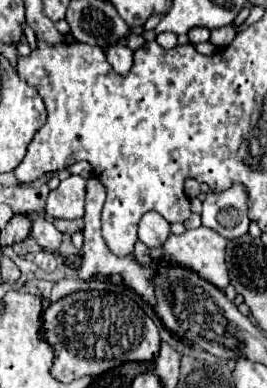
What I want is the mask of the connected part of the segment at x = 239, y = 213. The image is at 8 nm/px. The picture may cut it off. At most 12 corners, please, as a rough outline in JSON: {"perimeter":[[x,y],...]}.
{"perimeter":[[241,184],[202,202],[203,226],[225,238],[247,234]]}

